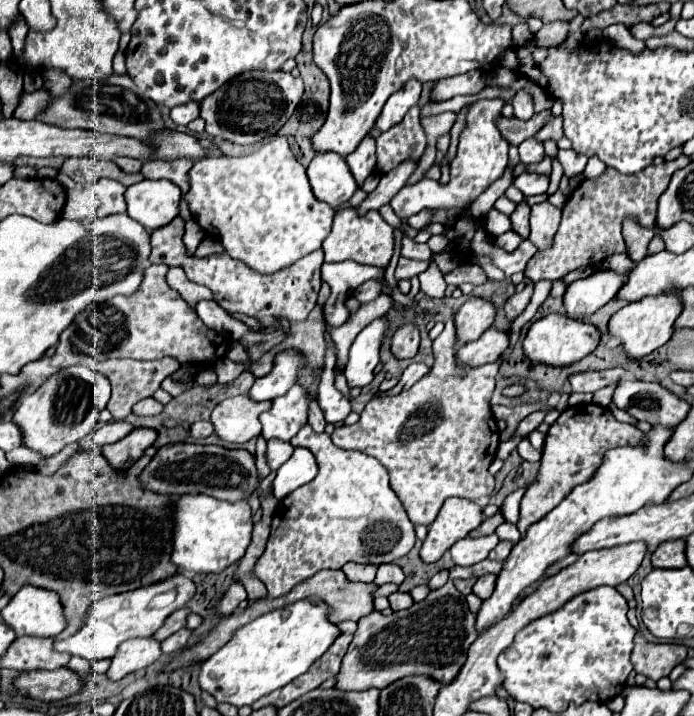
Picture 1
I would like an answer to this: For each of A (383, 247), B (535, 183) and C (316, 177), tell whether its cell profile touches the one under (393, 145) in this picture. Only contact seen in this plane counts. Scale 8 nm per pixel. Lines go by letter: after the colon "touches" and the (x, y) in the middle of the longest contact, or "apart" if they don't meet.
A: apart
B: apart
C: apart

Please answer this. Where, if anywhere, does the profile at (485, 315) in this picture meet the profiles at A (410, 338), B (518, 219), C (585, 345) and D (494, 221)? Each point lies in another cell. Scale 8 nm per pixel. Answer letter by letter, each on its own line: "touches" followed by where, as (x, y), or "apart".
A: apart
B: apart
C: apart
D: apart

